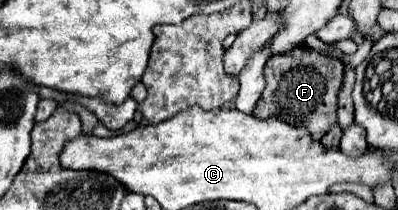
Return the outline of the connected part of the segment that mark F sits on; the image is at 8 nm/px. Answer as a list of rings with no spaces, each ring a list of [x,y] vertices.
[[[298,45],[284,55],[274,55],[264,67],[266,89],[254,107],[254,117],[278,117],[290,125],[304,125],[316,141],[336,123],[336,95],[342,87],[344,63],[322,55],[308,45]]]

